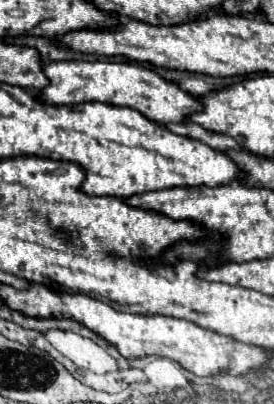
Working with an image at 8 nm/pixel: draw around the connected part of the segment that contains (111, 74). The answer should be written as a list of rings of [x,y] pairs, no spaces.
[[[53,61],[43,67],[49,85],[41,89],[37,95],[39,101],[47,105],[77,105],[99,101],[117,107],[129,107],[145,115],[155,123],[183,123],[183,119],[195,111],[201,111],[201,103],[197,97],[181,91],[175,83],[165,81],[157,73],[133,65],[133,63],[111,63],[111,61]]]

